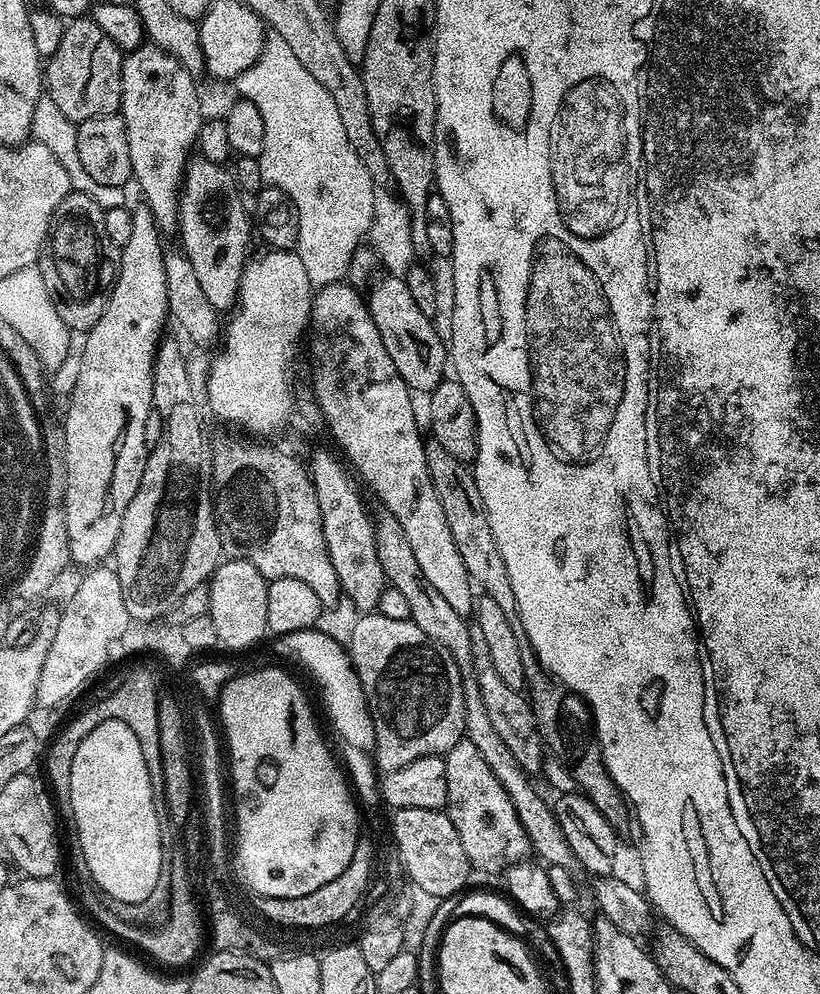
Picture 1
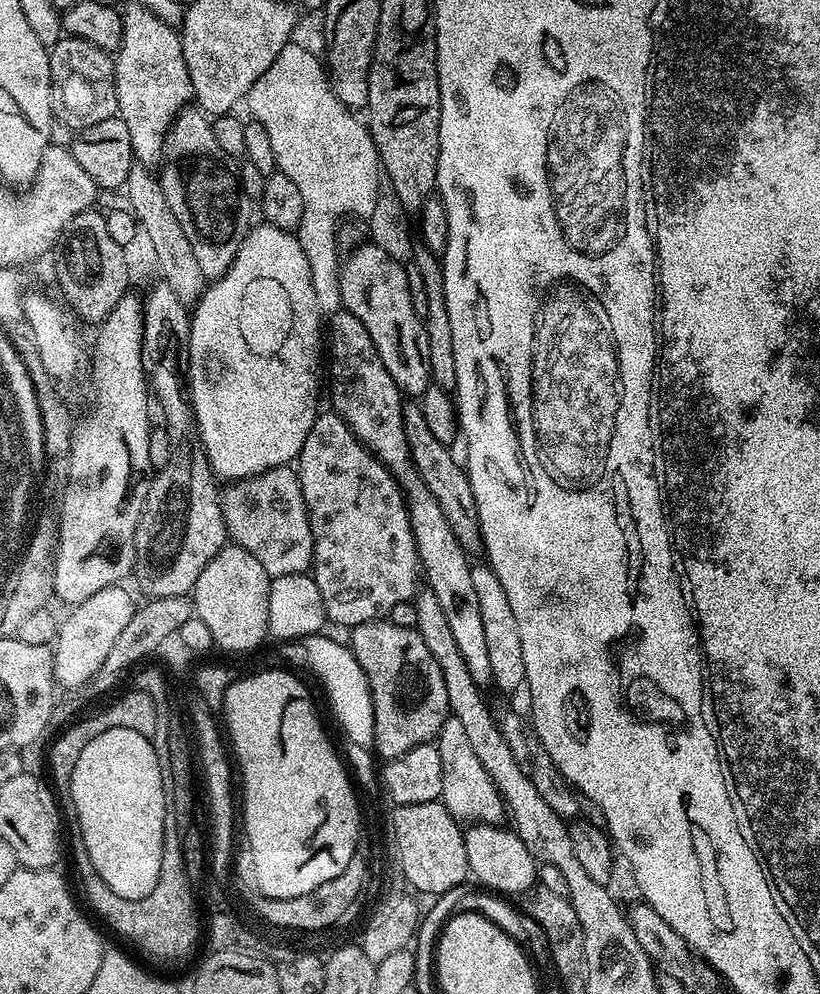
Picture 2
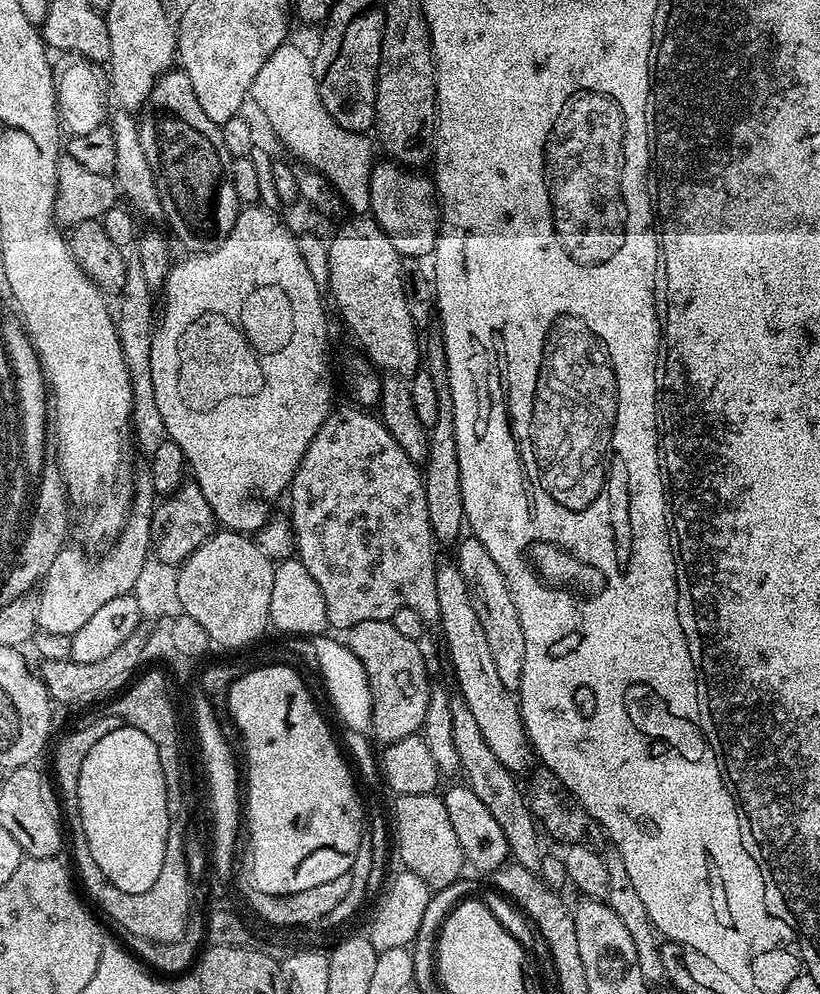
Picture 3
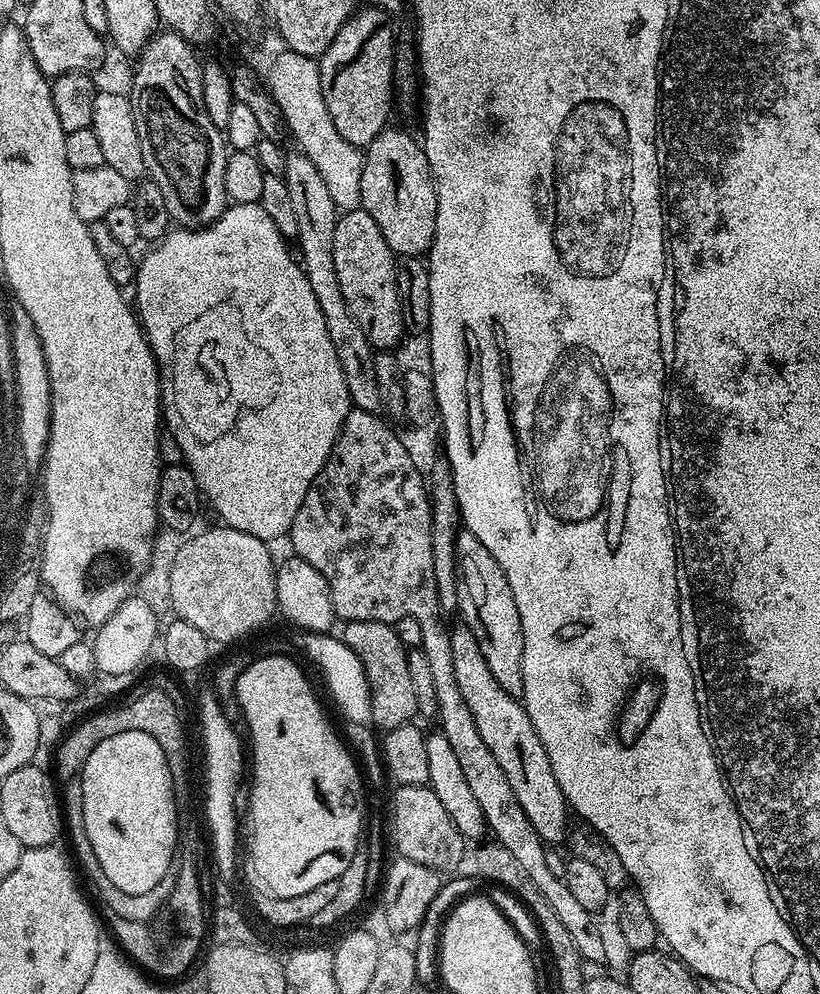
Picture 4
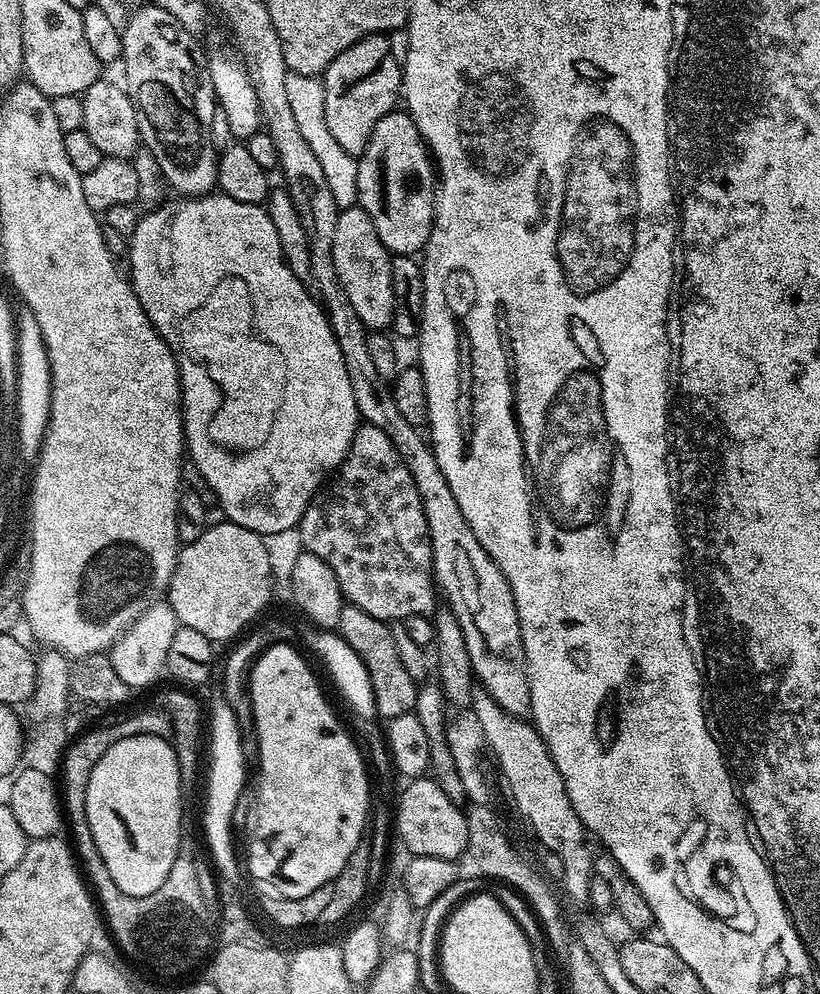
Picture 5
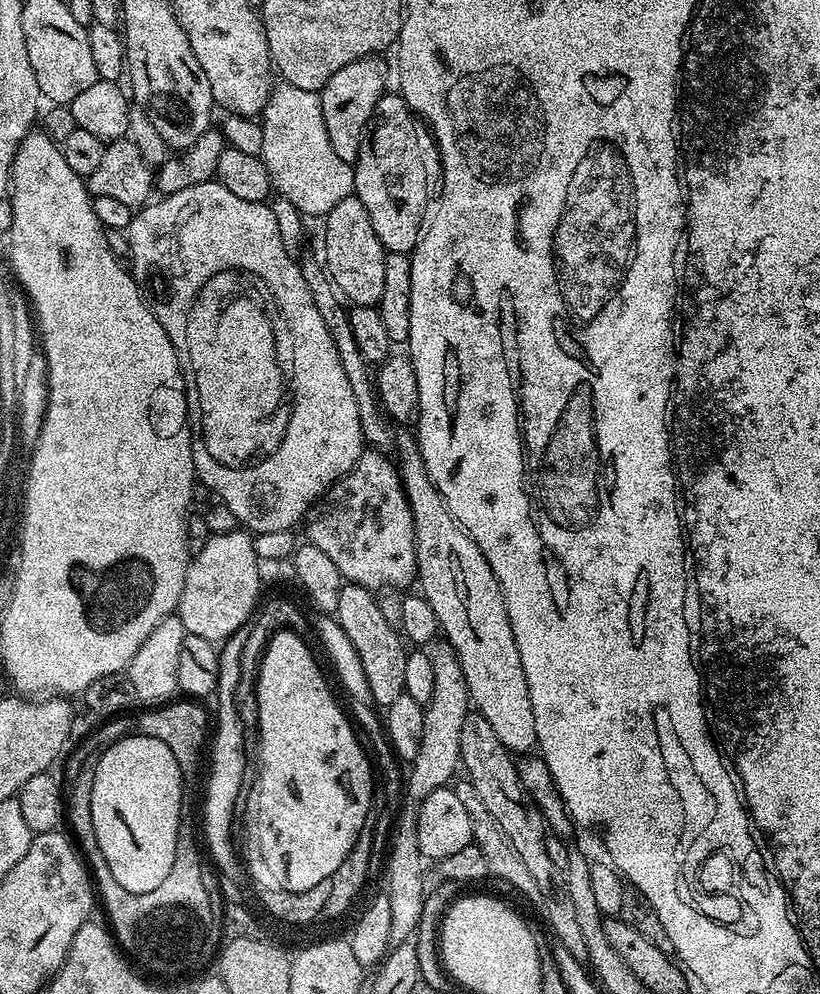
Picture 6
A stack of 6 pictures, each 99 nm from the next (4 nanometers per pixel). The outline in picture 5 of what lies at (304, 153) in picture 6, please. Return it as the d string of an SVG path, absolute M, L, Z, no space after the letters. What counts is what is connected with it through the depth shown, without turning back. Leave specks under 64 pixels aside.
M289 72L286 78L286 98L290 102L290 110L294 110L298 130L302 130L302 138L306 138L306 143L310 150L314 150L314 155L326 174L326 182L330 184L330 194L334 194L336 207L353 207L358 201L358 160L357 157L346 154L346 150L338 146L334 134L330 134L330 126L326 124L326 94L323 83L315 76Z

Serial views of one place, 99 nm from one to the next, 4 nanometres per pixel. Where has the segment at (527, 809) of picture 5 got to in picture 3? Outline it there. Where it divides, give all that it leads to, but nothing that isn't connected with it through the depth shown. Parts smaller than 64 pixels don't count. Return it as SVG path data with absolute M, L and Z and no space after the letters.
M441 563L436 570L436 585L440 611L438 631L444 635L444 648L452 663L452 676L460 691L457 692L459 699L470 706L470 714L474 714L478 730L482 730L482 738L486 738L486 746L494 750L498 762L502 762L502 766L506 766L506 770L513 774L531 773L534 768L534 753L520 717L520 706L514 693L502 686L494 658L490 655L490 645L486 642L486 633L482 631L482 622L478 622L478 614L474 614L474 602L470 602L466 578L462 578L455 563Z

